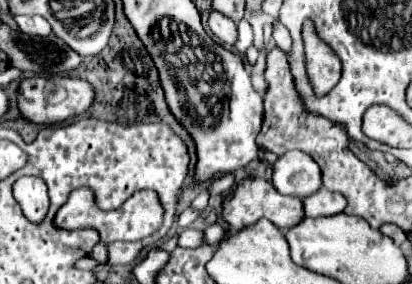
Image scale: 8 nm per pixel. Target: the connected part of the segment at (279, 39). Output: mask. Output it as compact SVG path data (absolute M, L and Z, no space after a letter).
M276 23L275 26L279 27L274 27L273 32L272 32L272 37L275 40L276 44L286 53L288 54L290 52L291 46L292 46L292 39L290 34L275 34L276 31L278 33L281 33L283 31L283 27L280 27L280 23Z

